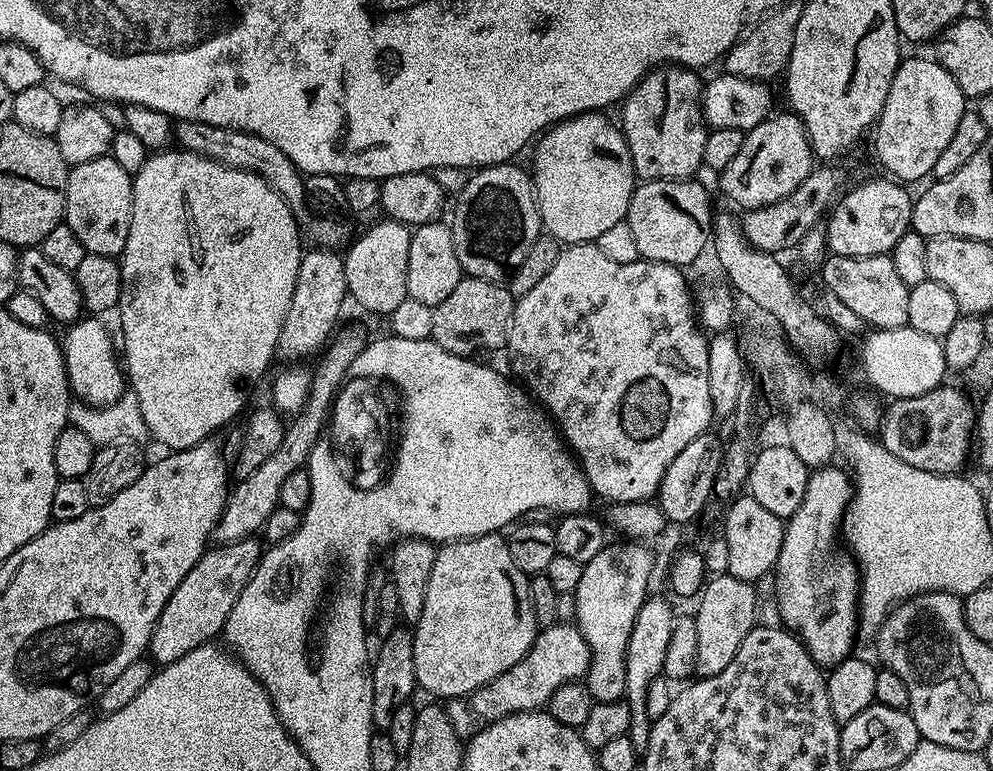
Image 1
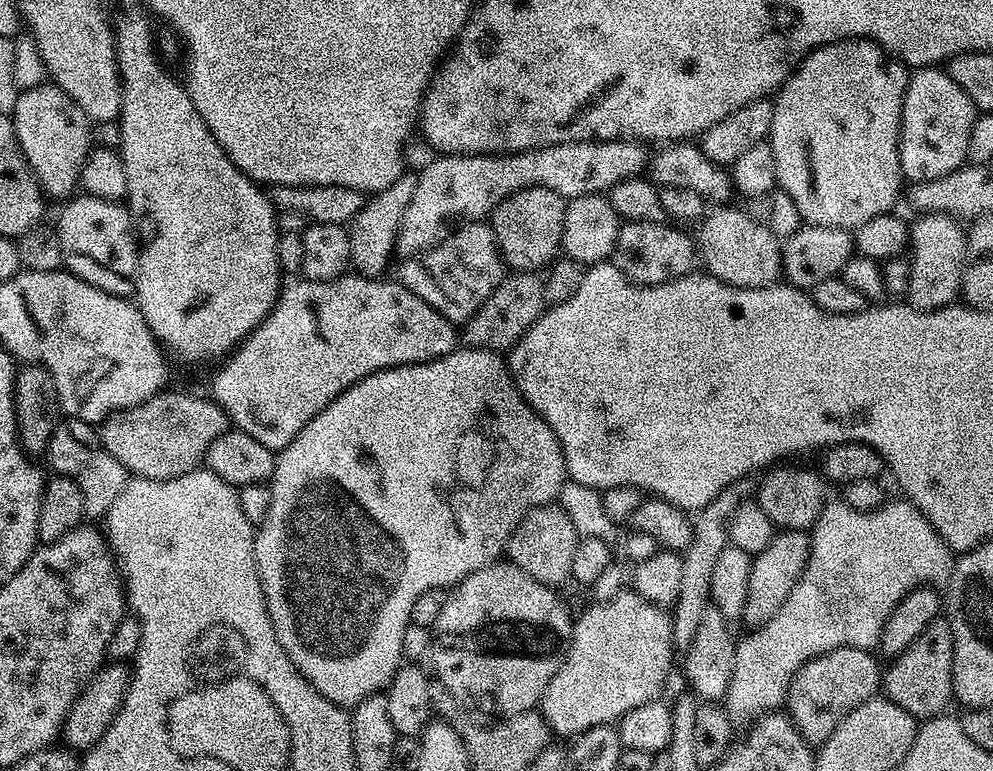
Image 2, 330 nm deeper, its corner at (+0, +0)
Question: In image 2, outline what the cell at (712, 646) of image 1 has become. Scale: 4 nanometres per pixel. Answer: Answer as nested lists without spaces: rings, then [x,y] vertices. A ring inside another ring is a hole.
[[[780,530],[766,550],[752,557],[750,582],[746,586],[746,602],[742,613],[742,620],[749,624],[749,629],[764,627],[770,618],[774,618],[774,614],[778,614],[778,610],[782,610],[782,602],[790,598],[790,590],[794,590],[808,561],[809,539],[809,533],[804,530]]]

